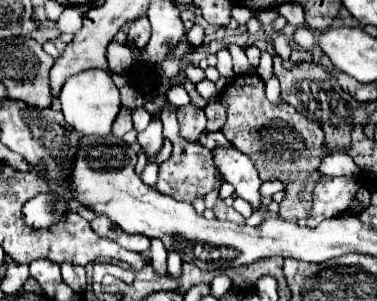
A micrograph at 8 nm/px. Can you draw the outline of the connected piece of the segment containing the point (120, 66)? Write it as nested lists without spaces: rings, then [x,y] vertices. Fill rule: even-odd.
[[[112,42],[107,48],[106,57],[108,60],[108,66],[114,74],[122,74],[124,70],[128,70],[128,68],[134,66],[132,50],[130,50],[126,44]]]

